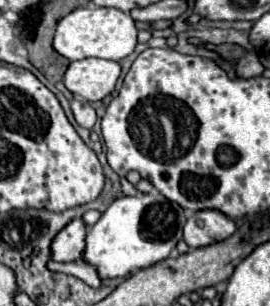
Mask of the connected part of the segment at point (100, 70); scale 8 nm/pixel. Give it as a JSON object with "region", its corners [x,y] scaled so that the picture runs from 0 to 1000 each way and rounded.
{"region":[[[307,190],[256,209],[233,275],[285,320],[315,333],[359,333],[419,301],[441,242],[448,216],[419,196]]]}

